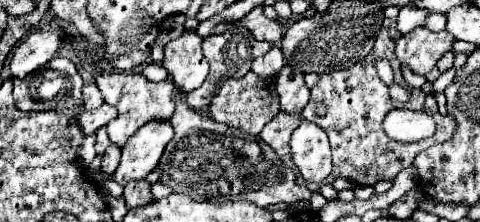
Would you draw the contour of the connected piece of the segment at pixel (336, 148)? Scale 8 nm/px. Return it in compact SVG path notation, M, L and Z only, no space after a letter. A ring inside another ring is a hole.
M385 18L383 24L381 24L381 32L375 40L375 46L371 50L371 54L367 54L367 58L363 58L363 62L357 62L351 70L339 70L339 72L331 72L331 74L321 74L319 76L319 82L315 88L311 88L311 100L309 104L303 108L301 114L295 114L295 116L289 116L285 112L279 112L269 124L265 124L265 128L261 130L259 138L263 142L267 142L277 154L279 158L285 162L285 166L291 166L295 170L295 176L297 176L297 183L307 186L309 190L317 192L319 190L319 184L313 184L313 182L307 182L295 168L293 160L291 160L291 150L289 150L289 140L291 140L291 134L293 130L303 122L313 122L317 124L319 128L325 130L325 134L329 136L329 142L331 142L332 163L333 169L331 174L325 178L323 184L331 184L337 176L343 176L343 178L349 178L353 184L365 184L365 186L373 186L377 184L379 180L393 180L401 170L409 168L415 160L415 156L423 150L427 150L429 146L433 144L439 144L439 142L445 142L447 138L451 138L451 130L455 130L455 118L453 116L441 116L439 112L431 112L433 120L437 122L437 130L431 138L425 138L421 142L413 142L413 144L401 144L401 142L395 142L391 140L385 130L383 130L383 118L387 116L387 112L391 112L393 108L409 108L409 110L425 110L423 102L423 92L421 88L411 88L403 76L401 76L401 68L399 68L399 60L395 58L395 42L399 40L399 30L395 26L395 20L391 18ZM379 58L387 58L391 60L393 64L393 72L395 72L395 78L393 82L403 86L405 90L411 92L411 102L407 104L399 104L399 102L393 102L391 96L389 96L389 86L381 82L381 78L377 76L377 70L375 70L375 60ZM323 102L327 106L327 116L319 118L315 116L315 104Z

